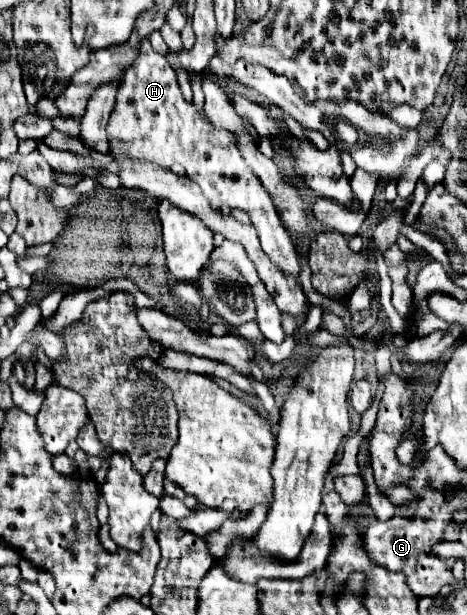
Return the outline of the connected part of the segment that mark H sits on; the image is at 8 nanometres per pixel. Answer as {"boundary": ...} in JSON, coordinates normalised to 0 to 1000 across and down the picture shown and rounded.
{"boundary":[[[317,65],[304,68],[300,91],[274,111],[270,130],[253,146],[248,176],[236,192],[236,237],[244,257],[291,257],[300,263],[317,260],[355,273],[390,267],[398,273],[398,286],[433,306],[454,335],[522,341],[552,374],[561,407],[574,420],[612,446],[638,452],[642,416],[634,413],[630,393],[587,341],[578,315],[518,260],[497,218],[463,211],[450,198],[433,195],[411,169],[394,166],[373,114],[347,88],[325,81]]]}

